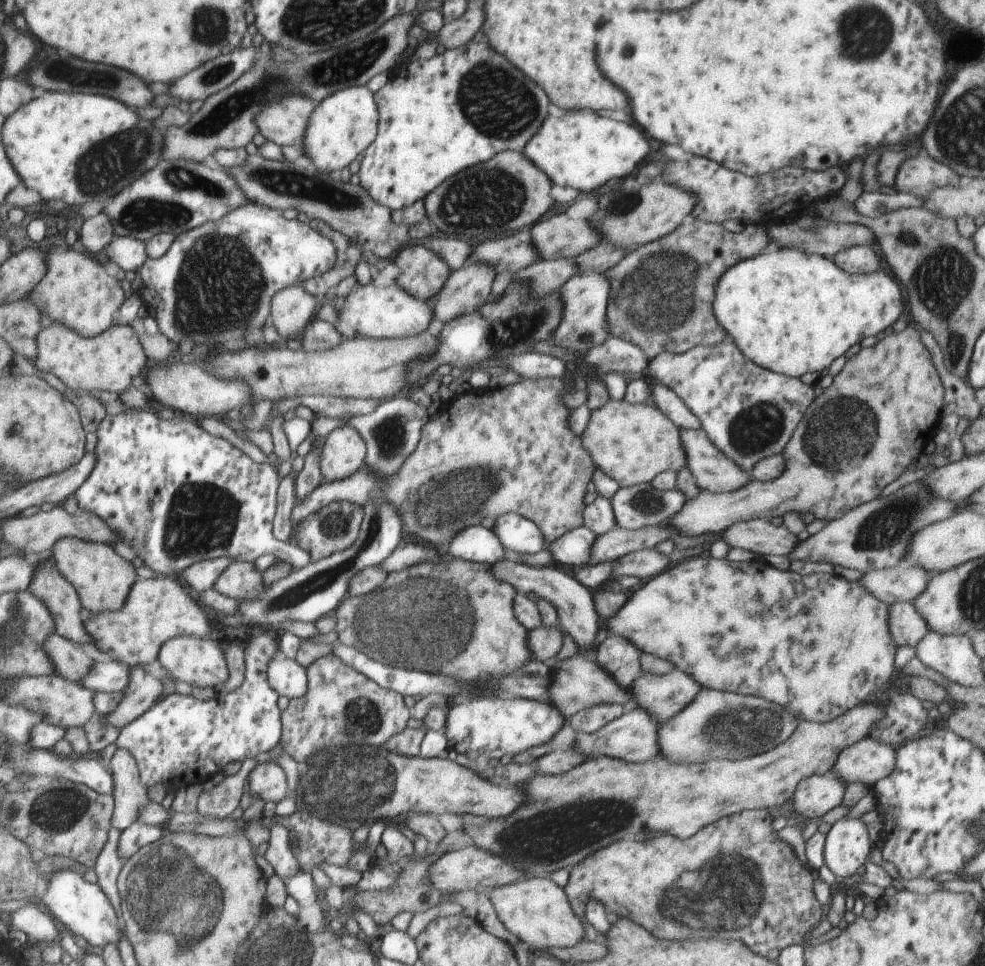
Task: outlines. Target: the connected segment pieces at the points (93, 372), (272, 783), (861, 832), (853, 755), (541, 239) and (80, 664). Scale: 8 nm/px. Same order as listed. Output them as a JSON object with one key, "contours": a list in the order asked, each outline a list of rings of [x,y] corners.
{"contours":[[[[54,323],[36,336],[36,356],[31,364],[41,372],[54,374],[70,390],[122,393],[131,386],[132,378],[146,366],[146,356],[134,328],[115,324],[93,337],[80,336],[74,329]]],[[[260,763],[248,776],[252,794],[265,802],[279,803],[288,796],[288,780],[280,765]]],[[[842,817],[826,835],[824,862],[838,881],[850,878],[864,866],[873,845],[861,819]]],[[[864,738],[840,752],[836,764],[832,766],[832,772],[846,786],[866,784],[872,788],[894,770],[895,750],[896,747],[893,749],[890,745]]],[[[561,213],[547,220],[542,220],[530,228],[530,238],[534,248],[539,250],[540,260],[558,260],[559,258],[574,258],[588,248],[602,241],[602,234],[584,218],[570,218]]],[[[56,633],[46,638],[42,650],[52,660],[57,674],[66,677],[66,680],[82,680],[94,666],[94,660],[80,646],[74,646],[71,640],[66,640]]]]}

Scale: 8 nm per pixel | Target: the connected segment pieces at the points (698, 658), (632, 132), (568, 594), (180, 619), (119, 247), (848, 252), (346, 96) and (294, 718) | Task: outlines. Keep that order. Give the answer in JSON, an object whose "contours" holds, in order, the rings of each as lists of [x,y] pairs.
{"contours":[[[[703,553],[671,564],[662,573],[648,580],[642,588],[638,588],[612,618],[606,619],[606,632],[608,632],[608,637],[622,636],[622,638],[626,638],[642,653],[653,654],[662,658],[664,662],[672,663],[674,668],[683,670],[684,674],[691,676],[699,687],[739,694],[754,692],[754,696],[762,696],[762,700],[774,700],[774,704],[782,704],[782,708],[786,708],[786,712],[790,712],[792,716],[798,716],[798,720],[827,723],[848,712],[851,708],[868,701],[872,692],[888,686],[892,671],[896,672],[897,669],[894,666],[894,654],[896,654],[897,646],[890,636],[888,618],[890,618],[890,605],[878,600],[874,594],[868,592],[860,584],[860,581],[849,582],[833,573],[806,576],[790,569],[779,570],[761,558],[741,562],[730,561],[726,558],[716,559]]],[[[574,110],[560,118],[549,115],[524,148],[524,154],[548,174],[553,185],[576,188],[578,192],[592,192],[612,178],[632,174],[650,152],[652,146],[638,126],[606,116],[600,118],[592,110]]],[[[504,558],[504,560],[490,565],[490,570],[496,576],[496,580],[514,586],[516,592],[524,596],[534,592],[540,600],[550,602],[556,608],[559,620],[558,626],[572,636],[582,653],[593,651],[592,656],[596,655],[596,634],[599,631],[601,617],[596,614],[592,594],[586,586],[582,586],[574,577],[565,574],[560,568],[556,568],[555,564],[533,567]]],[[[157,575],[154,578],[138,579],[125,606],[121,610],[94,615],[86,609],[80,610],[86,632],[92,636],[92,643],[112,660],[134,666],[148,666],[158,659],[161,648],[177,636],[210,637],[214,624],[202,606],[190,596],[188,588],[178,578]]],[[[115,236],[107,246],[106,256],[109,262],[116,264],[125,272],[129,270],[138,271],[148,259],[146,254],[146,243],[132,238],[132,236]]],[[[862,245],[840,250],[833,258],[838,268],[845,270],[848,274],[874,274],[883,268],[883,261],[870,246]]],[[[364,86],[348,87],[327,96],[308,120],[302,148],[318,172],[338,175],[362,154],[378,132],[378,105],[374,92]]],[[[329,654],[306,669],[308,677],[308,692],[300,698],[289,700],[286,710],[281,712],[283,752],[289,754],[296,762],[300,774],[305,774],[309,767],[306,760],[314,756],[314,752],[326,750],[330,746],[344,746],[346,744],[371,745],[374,748],[382,746],[394,734],[402,732],[411,717],[411,709],[406,707],[404,696],[378,686],[374,680],[366,678],[355,668],[346,666],[342,660]]]]}

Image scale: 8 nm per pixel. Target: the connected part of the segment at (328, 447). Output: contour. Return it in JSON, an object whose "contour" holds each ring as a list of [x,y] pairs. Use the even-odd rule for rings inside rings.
{"contour":[[[346,424],[334,429],[321,443],[320,474],[322,483],[340,482],[358,472],[366,456],[364,438]]]}

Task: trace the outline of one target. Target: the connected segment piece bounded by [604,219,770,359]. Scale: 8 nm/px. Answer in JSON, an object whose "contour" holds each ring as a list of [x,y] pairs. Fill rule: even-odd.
{"contour":[[[693,219],[689,220],[686,226],[669,232],[661,239],[631,249],[618,264],[604,273],[606,280],[610,280],[606,312],[610,334],[642,348],[642,352],[650,359],[658,356],[663,349],[683,353],[695,345],[720,344],[727,334],[712,312],[716,284],[728,268],[750,257],[758,256],[769,242],[770,236],[765,224],[745,224],[744,231],[732,233],[720,223]]]}

